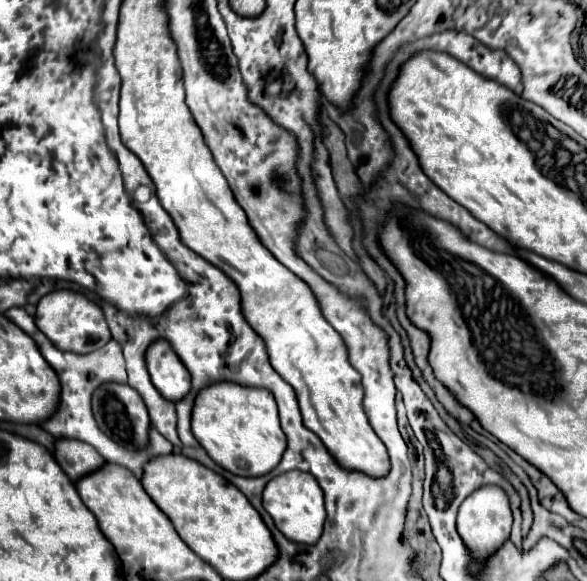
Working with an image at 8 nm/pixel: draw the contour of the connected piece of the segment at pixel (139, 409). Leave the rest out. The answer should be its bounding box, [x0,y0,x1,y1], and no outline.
[91,383,149,449]

